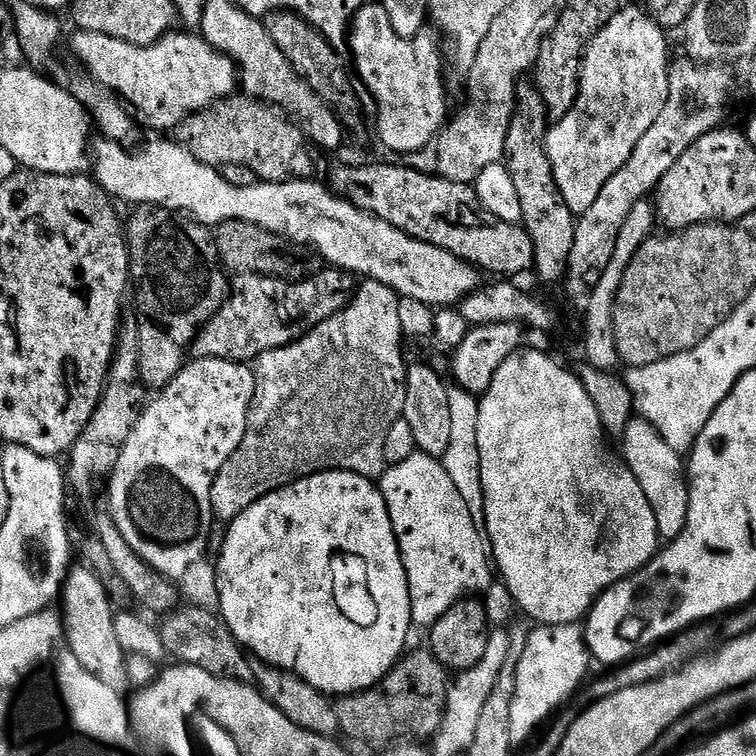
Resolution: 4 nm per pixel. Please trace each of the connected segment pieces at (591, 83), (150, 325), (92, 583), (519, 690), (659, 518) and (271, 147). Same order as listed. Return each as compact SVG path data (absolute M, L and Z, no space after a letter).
M633 6L614 14L614 18L610 18L610 22L606 22L600 33L586 45L584 59L580 62L576 101L574 96L572 109L557 124L555 121L549 127L544 140L550 166L554 166L558 190L572 212L579 214L594 206L594 198L602 194L602 186L606 186L608 179L622 170L630 154L634 154L634 146L638 146L642 134L646 134L646 130L654 126L658 114L662 114L662 106L666 106L670 90L670 55L668 40L664 36L667 36L665 29L659 28L643 7Z
M154 204L139 205L133 212L126 220L126 235L140 321L140 381L149 390L159 390L184 369L196 336L229 295L230 280L220 263L216 237L205 225Z
M73 567L69 571L67 578L64 579L62 604L63 600L62 619L66 633L67 651L72 652L74 658L78 658L78 662L82 662L82 666L86 666L86 670L90 670L90 674L94 674L94 678L101 680L107 688L123 689L128 684L126 654L122 650L122 646L118 646L118 637L114 634L114 618L116 617L116 612L114 611L114 607L112 608L111 602L108 601L108 592L104 589L104 584L100 581L99 574L92 568Z
M579 623L546 624L529 631L528 645L516 667L516 689L514 702L510 706L510 738L513 745L520 746L540 723L543 725L561 707L559 704L568 695L569 699L585 683L588 664L590 653Z
M633 418L622 433L624 452L622 459L629 470L638 478L638 486L642 486L642 494L650 502L650 510L654 510L654 522L658 522L658 534L661 541L671 542L686 530L686 518L690 514L690 494L688 493L688 474L686 460L662 439L662 434L650 426L648 420Z
M248 94L214 100L210 107L190 114L174 130L174 139L188 148L198 162L217 170L226 166L250 166L257 181L266 184L303 180L313 175L313 149L304 129L283 111Z

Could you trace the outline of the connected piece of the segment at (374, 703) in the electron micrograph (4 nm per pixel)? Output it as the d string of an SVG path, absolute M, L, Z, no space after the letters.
M409 651L375 688L352 696L341 696L333 703L342 736L346 735L352 740L366 744L384 744L383 746L386 746L395 742L415 741L417 739L415 736L430 738L435 735L444 717L450 687L450 673L447 668L442 666L442 662L438 662L438 658L432 656L431 651L423 651Z

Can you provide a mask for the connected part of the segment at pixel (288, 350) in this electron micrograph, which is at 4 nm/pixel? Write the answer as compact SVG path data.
M364 280L357 287L356 294L352 302L347 304L338 314L334 314L326 322L322 322L312 332L292 344L282 346L278 350L270 350L262 354L254 362L254 371L256 374L256 389L252 399L252 409L248 412L248 429L234 454L222 466L222 470L214 478L212 487L212 515L217 521L231 522L242 514L254 502L266 498L266 494L277 492L279 488L290 486L307 476L313 476L319 472L353 472L359 476L365 476L373 482L379 481L383 476L385 468L389 467L386 462L386 437L390 435L390 426L398 422L404 415L406 406L406 374L408 373L409 361L404 360L404 340L406 333L402 330L402 317L398 314L400 309L401 297L388 284L374 282L373 280Z

